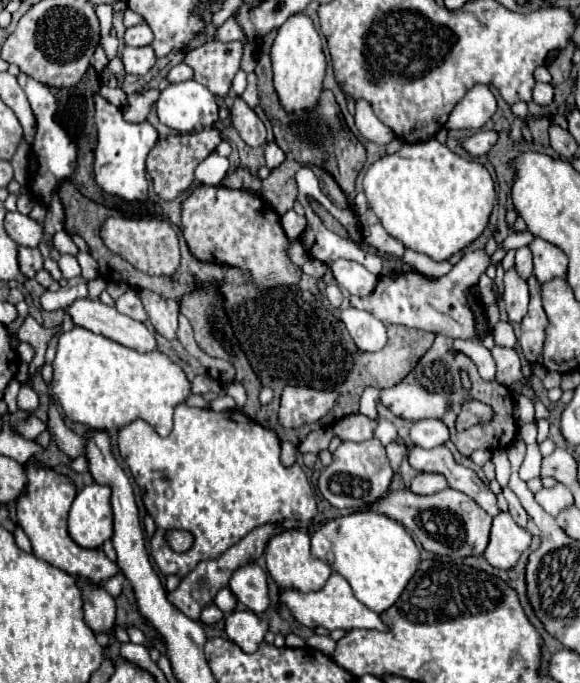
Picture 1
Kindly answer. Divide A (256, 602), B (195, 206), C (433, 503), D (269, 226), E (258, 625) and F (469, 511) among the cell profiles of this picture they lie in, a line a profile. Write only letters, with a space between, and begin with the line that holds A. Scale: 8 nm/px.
A
B D
C F
E

